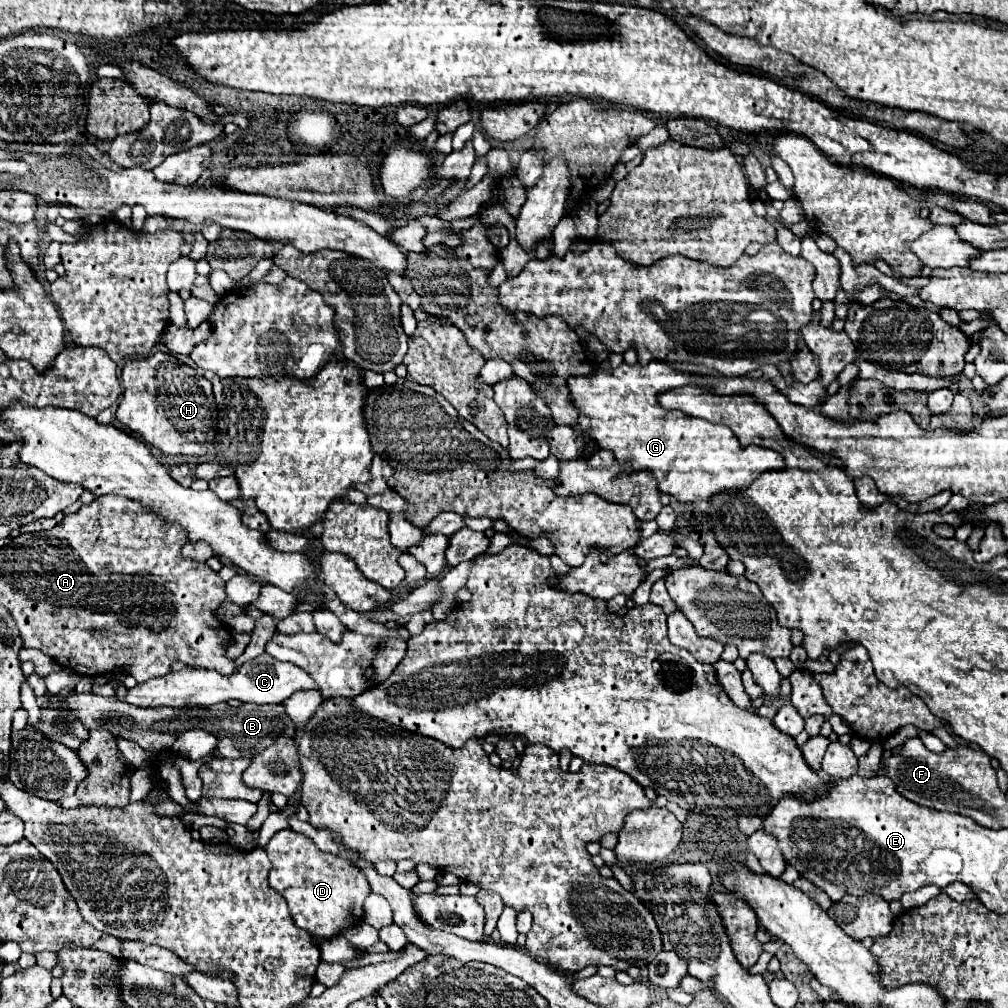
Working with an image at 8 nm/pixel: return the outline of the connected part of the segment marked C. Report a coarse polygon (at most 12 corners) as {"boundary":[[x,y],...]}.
{"boundary":[[269,654],[231,678],[183,668],[129,688],[139,708],[281,704],[319,690],[299,666]]}

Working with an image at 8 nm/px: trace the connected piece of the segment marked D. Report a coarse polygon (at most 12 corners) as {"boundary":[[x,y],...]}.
{"boundary":[[289,828],[269,840],[269,884],[327,940],[361,922],[361,870]]}

